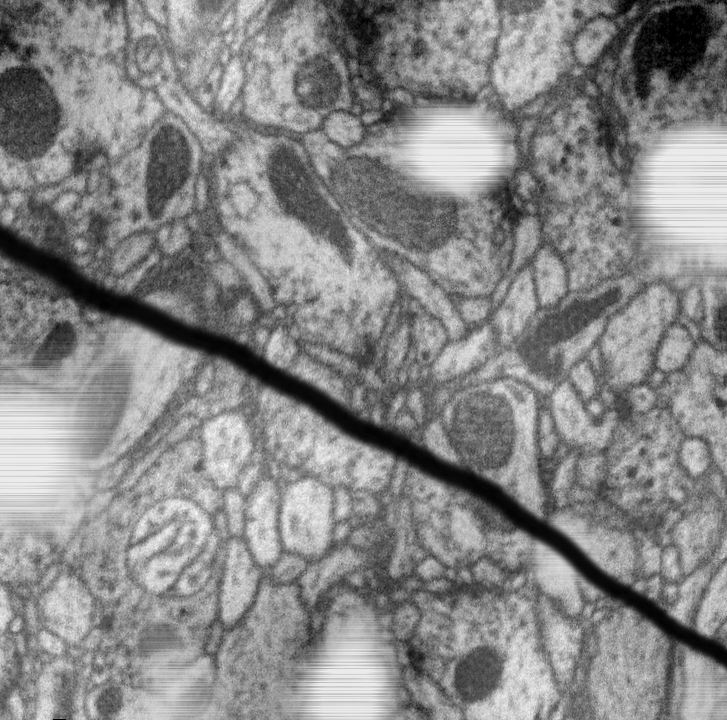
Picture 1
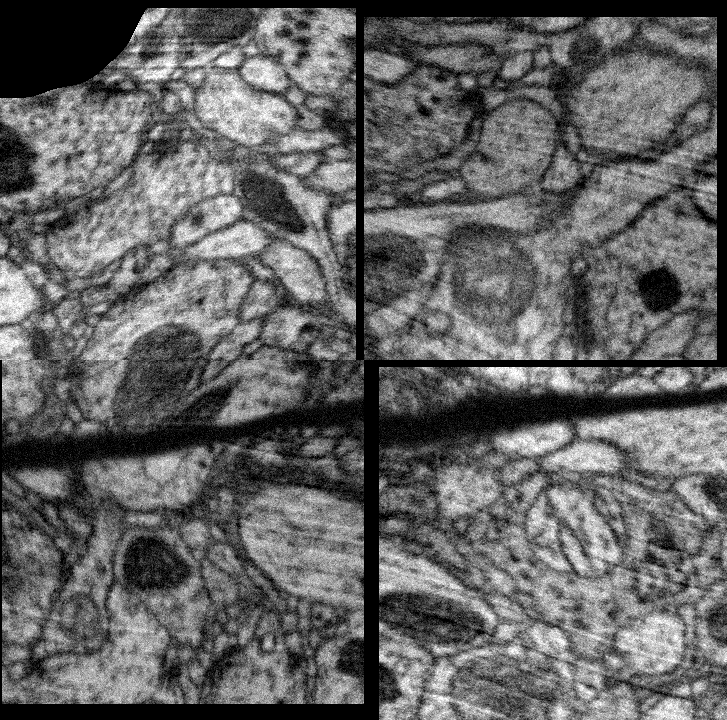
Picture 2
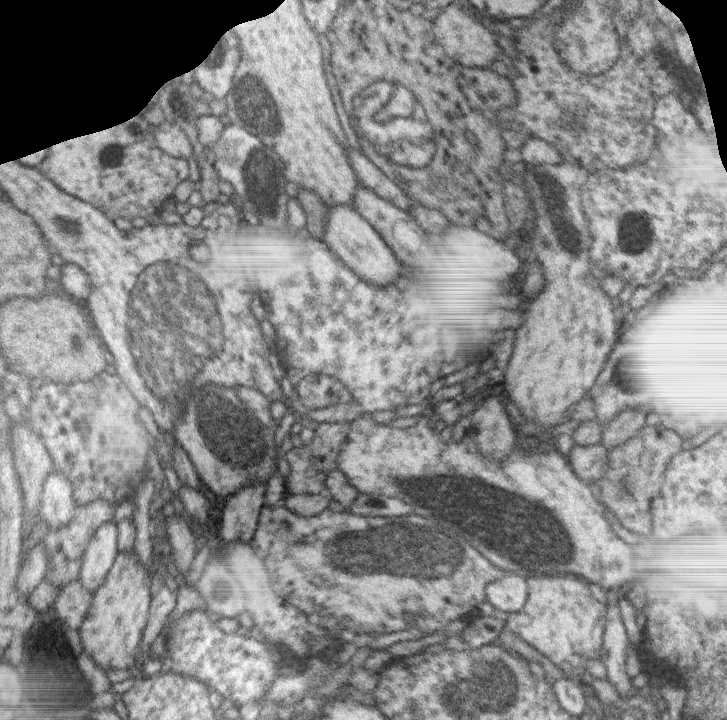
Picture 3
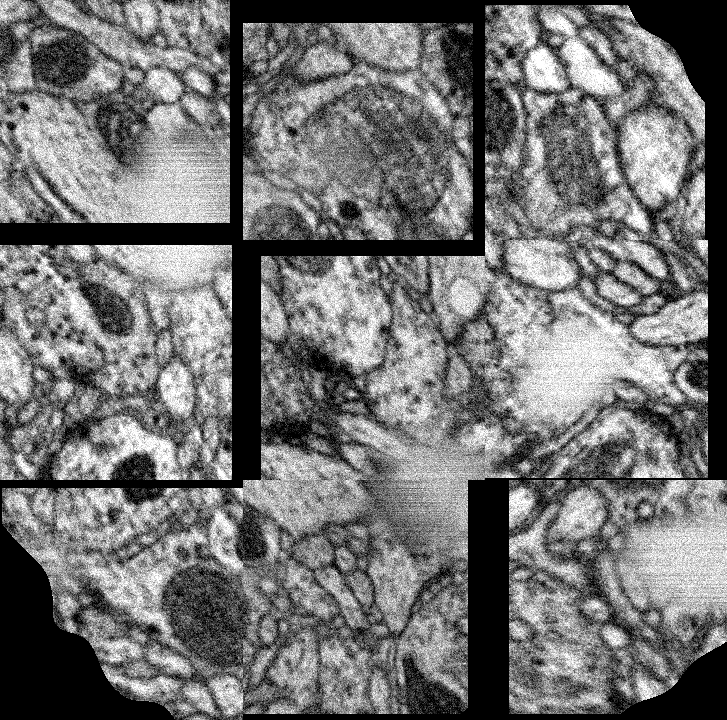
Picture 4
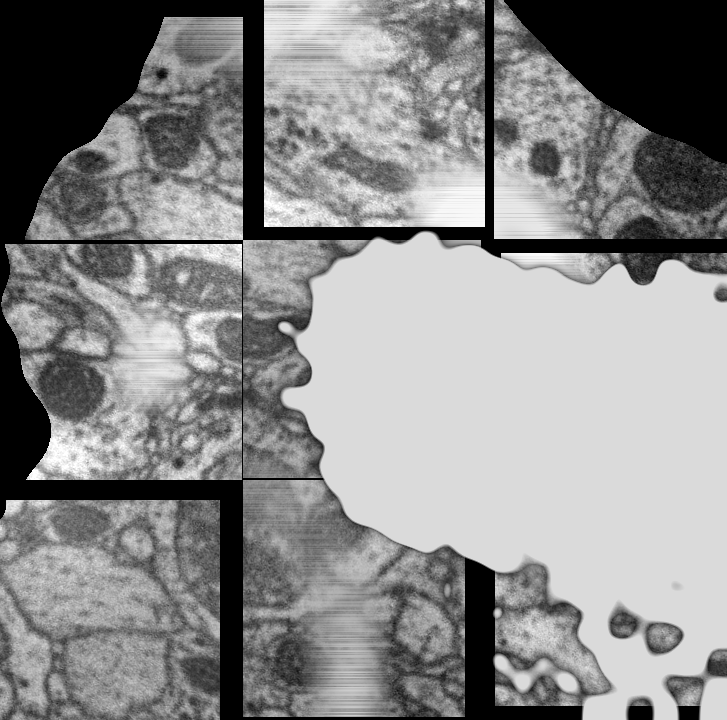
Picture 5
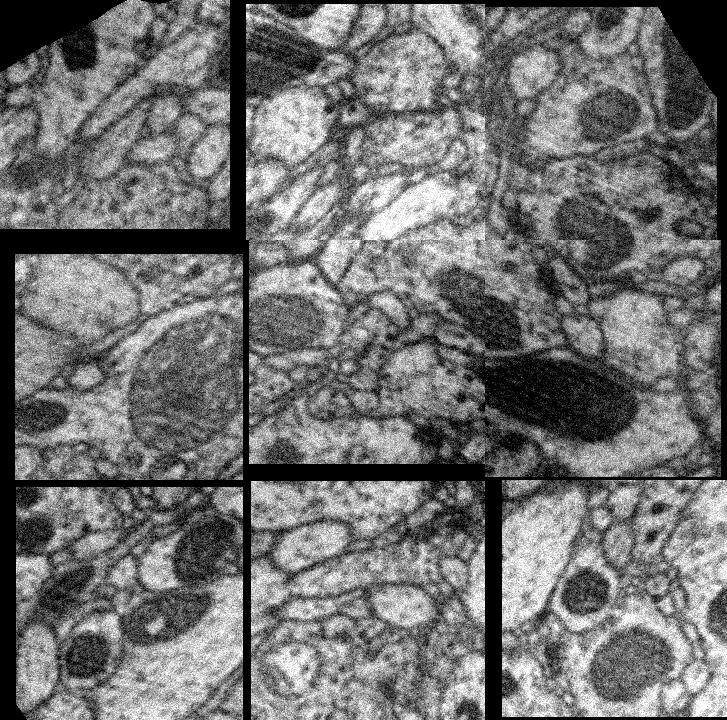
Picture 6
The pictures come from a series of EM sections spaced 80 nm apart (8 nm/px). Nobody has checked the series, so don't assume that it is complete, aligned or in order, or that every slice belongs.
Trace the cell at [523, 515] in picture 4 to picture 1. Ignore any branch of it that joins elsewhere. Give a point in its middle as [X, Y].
[344, 129]

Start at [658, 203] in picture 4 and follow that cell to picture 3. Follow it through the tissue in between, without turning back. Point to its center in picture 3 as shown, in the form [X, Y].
[115, 622]

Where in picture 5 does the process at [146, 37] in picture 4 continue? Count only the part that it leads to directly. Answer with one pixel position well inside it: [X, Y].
[82, 341]

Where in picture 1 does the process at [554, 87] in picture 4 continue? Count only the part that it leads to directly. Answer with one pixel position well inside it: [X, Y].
[674, 348]

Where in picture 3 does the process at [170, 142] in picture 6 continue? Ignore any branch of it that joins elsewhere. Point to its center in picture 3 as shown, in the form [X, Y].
[58, 501]

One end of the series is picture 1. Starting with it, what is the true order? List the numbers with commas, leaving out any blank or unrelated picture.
1, 2, 3, 6, 5, 4

